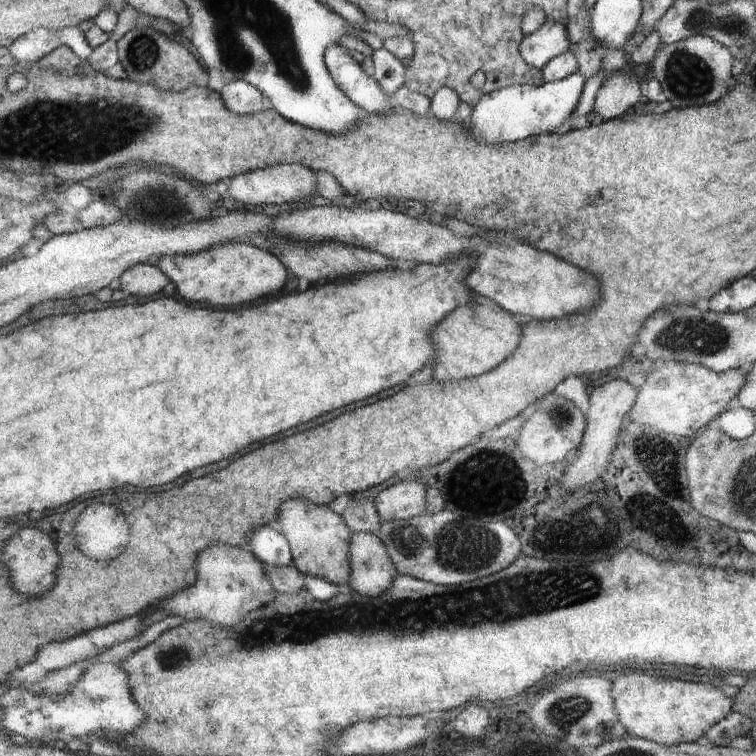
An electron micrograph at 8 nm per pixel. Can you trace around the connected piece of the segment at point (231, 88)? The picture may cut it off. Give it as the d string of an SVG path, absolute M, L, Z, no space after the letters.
M247 81L225 83L218 92L233 114L250 115L265 111L262 90Z

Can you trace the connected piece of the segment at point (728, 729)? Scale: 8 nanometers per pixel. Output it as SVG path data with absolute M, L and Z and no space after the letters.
M731 711L724 719L716 722L705 731L705 738L717 747L733 746L733 740L748 736L751 720L743 714Z

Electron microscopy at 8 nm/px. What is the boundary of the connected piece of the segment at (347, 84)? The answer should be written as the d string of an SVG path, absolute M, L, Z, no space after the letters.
M339 44L331 45L325 54L326 67L330 70L331 76L334 81L342 87L342 91L347 94L349 98L360 107L363 108L367 114L387 115L393 113L394 110L390 104L390 97L383 89L382 86L372 77L368 75L363 66L355 58L351 58L349 49L342 47Z

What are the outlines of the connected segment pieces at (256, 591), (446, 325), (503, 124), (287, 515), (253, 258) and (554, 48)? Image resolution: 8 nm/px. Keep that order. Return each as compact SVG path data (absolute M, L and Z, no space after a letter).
M211 545L207 550L203 551L203 554L199 554L199 558L197 561L197 570L198 570L198 581L195 586L192 586L190 589L183 591L182 593L176 594L175 596L169 597L167 600L160 602L160 606L158 609L155 608L155 612L159 612L159 609L164 610L167 615L177 615L178 617L184 618L185 621L194 621L195 619L203 619L206 621L210 621L216 627L229 628L235 627L239 623L242 623L242 620L250 613L260 608L263 608L265 605L268 605L270 602L278 599L280 592L273 586L271 582L270 576L268 575L267 566L264 564L262 560L257 558L257 555L246 547L232 547L231 545Z
M475 295L472 306L457 307L451 311L449 316L445 317L434 330L432 339L435 340L438 358L435 363L435 376L441 382L449 382L449 380L463 380L484 375L486 372L493 370L497 365L503 364L507 357L514 352L516 346L520 343L522 335L521 324L513 319L513 315L500 307L498 303L494 303L487 297Z
M573 73L558 81L549 81L539 86L511 85L487 93L475 103L466 125L475 139L491 145L514 143L545 133L563 130L566 120L580 99L585 79Z
M293 499L285 501L281 507L277 526L287 537L294 554L294 566L301 574L311 575L348 589L352 579L350 544L354 531L327 506L319 506L311 501Z
M243 241L223 243L195 254L167 255L157 266L177 284L185 300L213 306L241 306L277 294L285 288L289 278L288 268L277 254Z
M545 20L535 32L523 35L518 44L518 53L523 62L539 73L548 60L567 50L564 30L559 23Z

